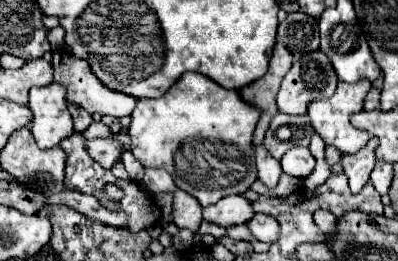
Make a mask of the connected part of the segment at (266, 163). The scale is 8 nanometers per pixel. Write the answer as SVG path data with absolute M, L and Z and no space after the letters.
M263 146L255 148L255 164L257 164L257 178L267 186L275 188L281 176L281 164L269 156L269 152Z

